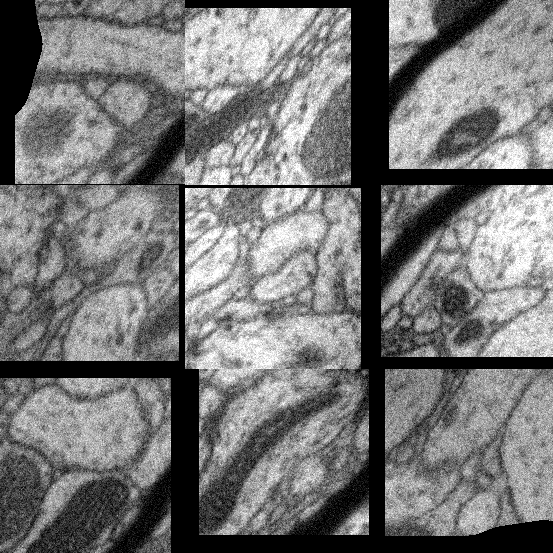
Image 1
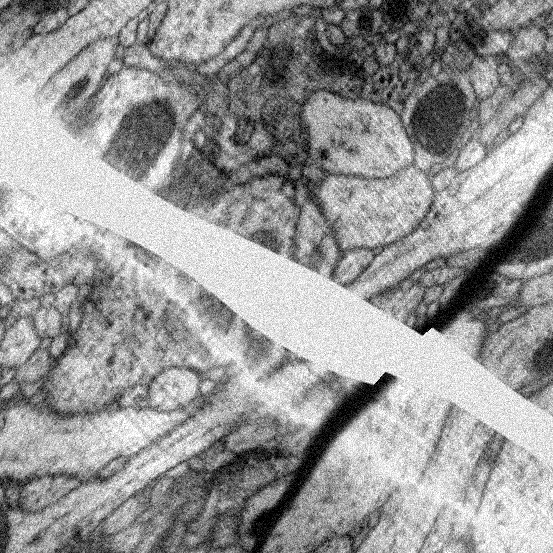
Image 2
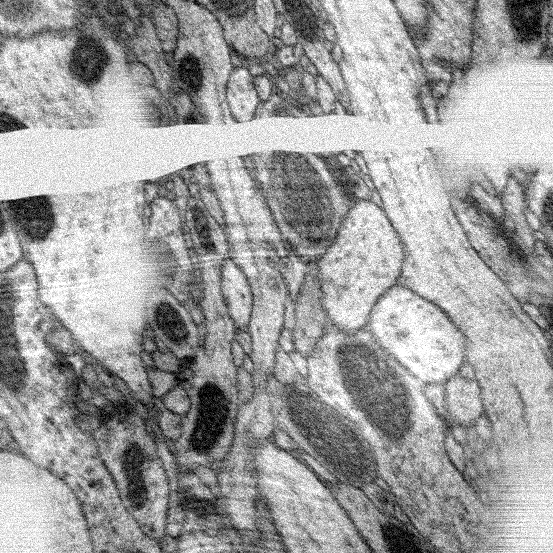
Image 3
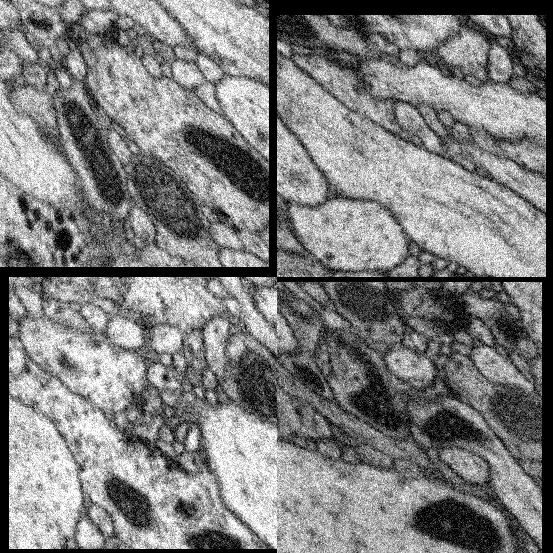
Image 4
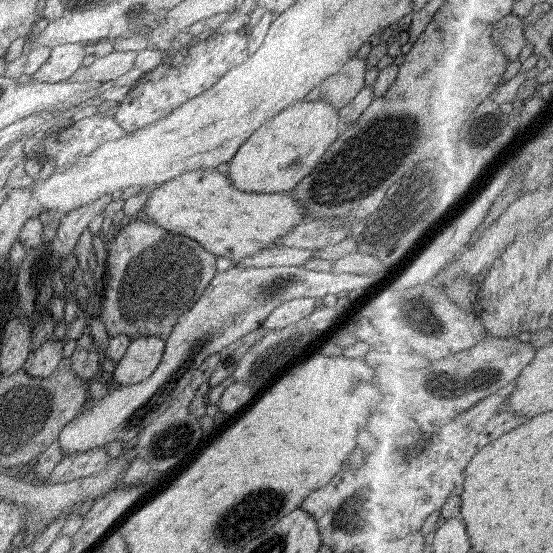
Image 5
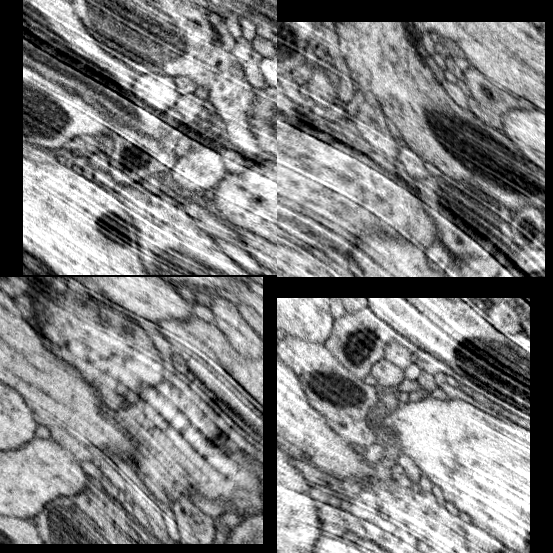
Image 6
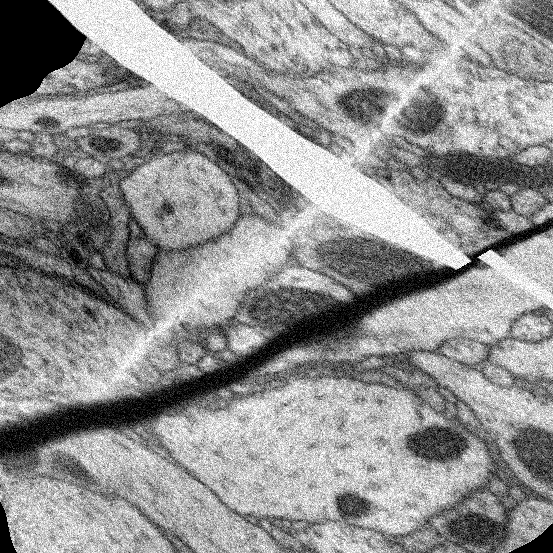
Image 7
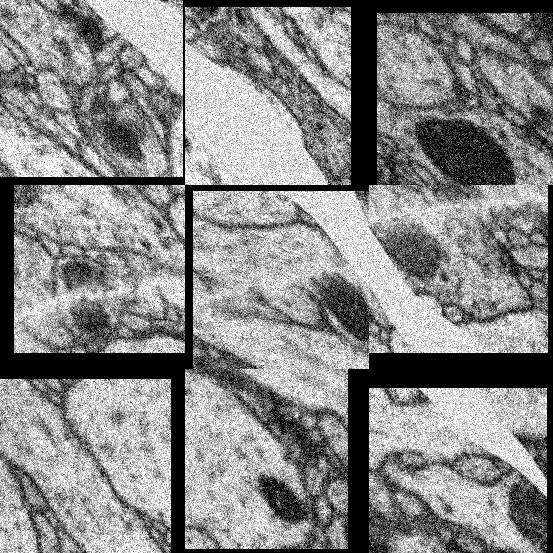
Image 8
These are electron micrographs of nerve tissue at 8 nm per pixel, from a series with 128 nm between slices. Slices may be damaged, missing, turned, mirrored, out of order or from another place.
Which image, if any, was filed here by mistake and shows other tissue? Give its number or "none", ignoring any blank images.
none

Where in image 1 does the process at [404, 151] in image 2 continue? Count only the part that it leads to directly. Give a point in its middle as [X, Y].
[105, 332]

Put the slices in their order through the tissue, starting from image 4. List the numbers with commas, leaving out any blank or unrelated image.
4, 3, 5, 6, 1, 7, 8, 2

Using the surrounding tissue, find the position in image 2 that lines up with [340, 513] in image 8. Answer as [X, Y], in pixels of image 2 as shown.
[173, 537]

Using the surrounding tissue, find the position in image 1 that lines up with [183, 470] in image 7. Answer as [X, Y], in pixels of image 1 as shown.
[457, 382]

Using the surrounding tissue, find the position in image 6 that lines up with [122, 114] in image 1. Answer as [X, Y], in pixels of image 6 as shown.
[195, 176]

